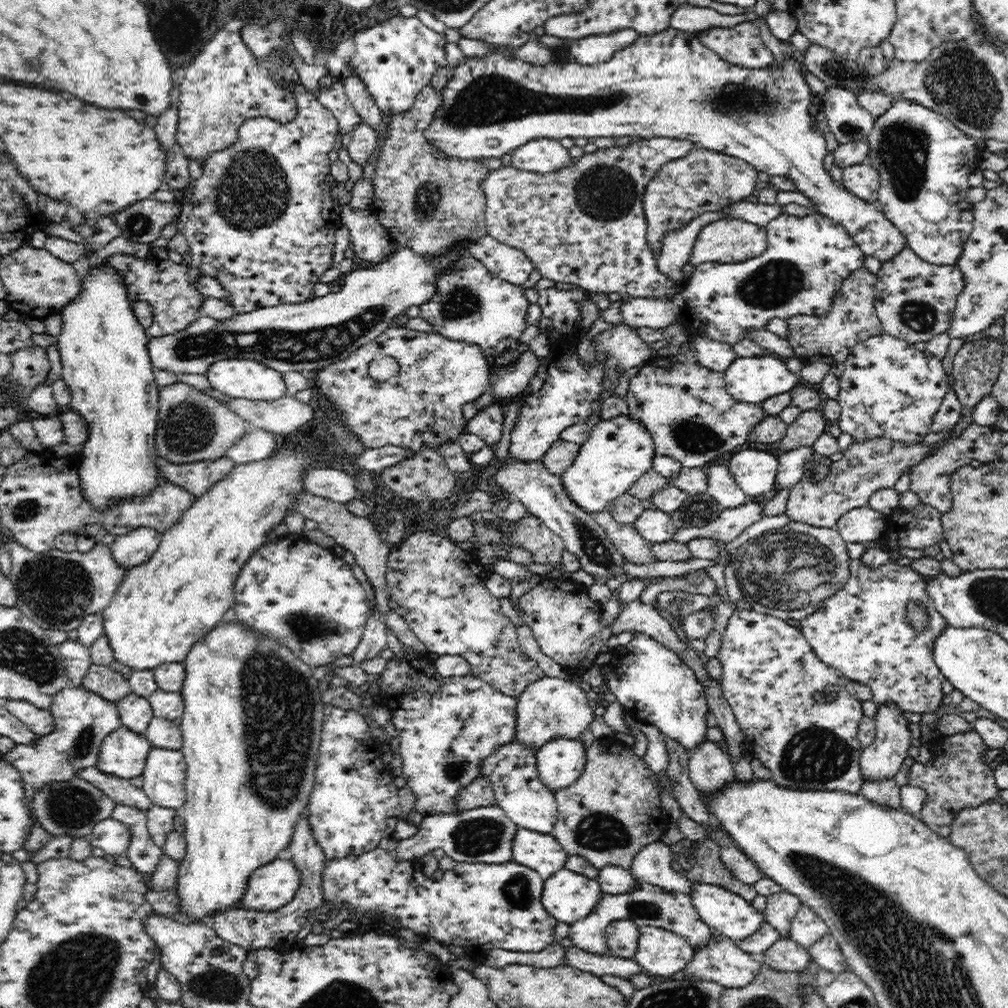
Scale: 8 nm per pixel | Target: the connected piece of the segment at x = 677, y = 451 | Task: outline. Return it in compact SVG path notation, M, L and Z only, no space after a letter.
M656 357L654 368L642 365L630 379L626 394L628 418L636 419L652 435L656 455L678 460L686 468L707 466L728 448L742 448L756 424L769 415L760 404L740 402L730 396L723 376L723 372L697 363Z

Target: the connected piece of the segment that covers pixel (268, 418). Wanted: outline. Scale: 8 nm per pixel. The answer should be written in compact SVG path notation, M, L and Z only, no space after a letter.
M287 394L272 402L230 397L223 403L241 416L249 427L262 428L274 434L290 434L312 420L312 407Z

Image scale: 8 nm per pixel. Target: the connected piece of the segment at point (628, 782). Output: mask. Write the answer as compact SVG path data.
M608 737L595 739L586 749L586 758L582 776L574 784L555 793L559 814L551 835L569 855L583 856L596 868L616 865L629 870L637 852L649 844L661 842L660 838L670 824L670 819L662 816L664 810L660 808L662 788L658 779L663 781L663 778L648 768L646 760L638 758L638 748L631 749Z

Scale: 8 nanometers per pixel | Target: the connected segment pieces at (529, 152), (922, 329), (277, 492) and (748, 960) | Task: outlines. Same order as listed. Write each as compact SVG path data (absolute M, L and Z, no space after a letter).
M534 139L513 150L510 166L548 176L567 166L571 161L568 153L569 150L558 139Z
M907 246L892 260L884 260L875 277L875 308L884 333L911 345L930 342L937 334L948 333L956 299L965 285L959 265L930 264Z
M282 446L274 456L264 460L235 464L222 480L215 482L202 496L194 498L175 526L163 532L156 552L147 562L127 570L110 604L101 612L113 659L133 671L183 663L192 644L230 615L235 582L242 566L261 545L269 542L268 532L285 522L290 510L295 510L296 494L306 491L302 470L320 464L322 460L316 456L312 458L312 452L304 446Z
M716 933L714 939L695 950L691 962L683 968L681 975L690 980L695 978L695 980L718 982L725 988L740 988L754 980L754 977L761 971L761 965L752 958L752 955L738 949L736 941L726 939Z

